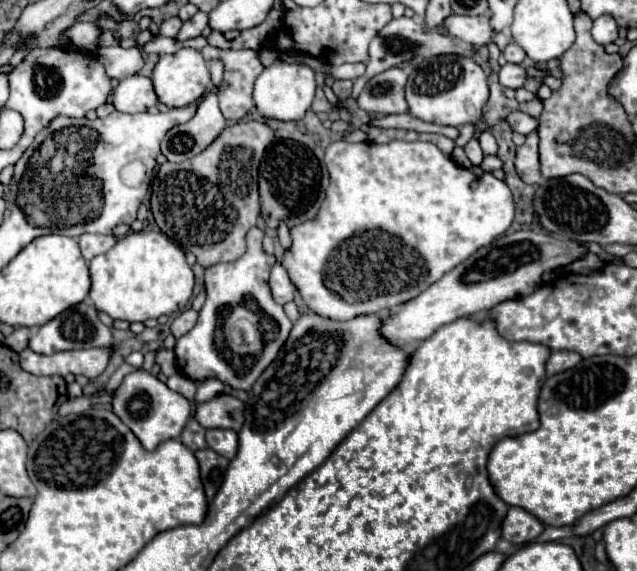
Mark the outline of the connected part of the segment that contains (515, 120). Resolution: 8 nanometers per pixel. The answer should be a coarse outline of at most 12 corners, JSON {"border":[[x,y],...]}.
{"border":[[522,111],[508,117],[512,131],[528,135],[538,129],[538,119]]}

